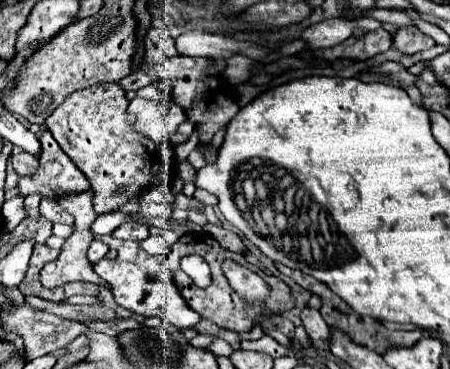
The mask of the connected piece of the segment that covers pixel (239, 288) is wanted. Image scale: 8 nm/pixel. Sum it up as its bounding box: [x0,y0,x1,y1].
[223,261,269,301]

